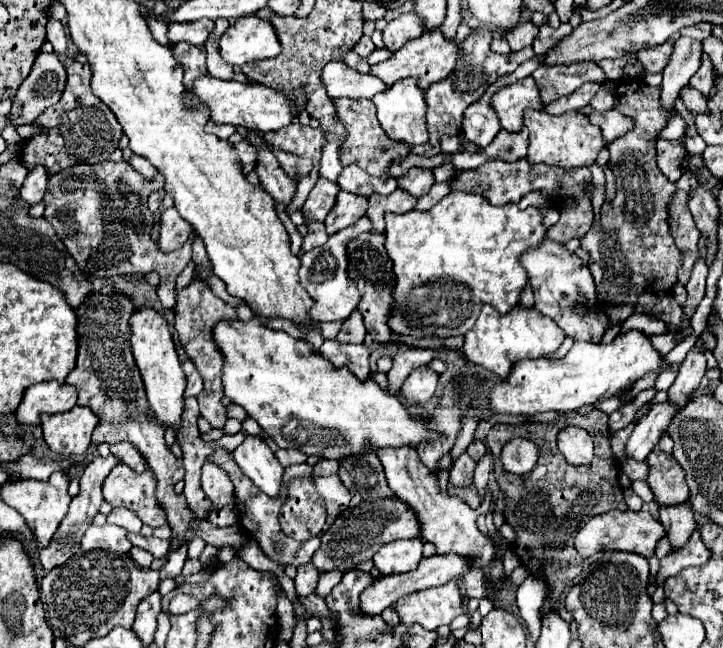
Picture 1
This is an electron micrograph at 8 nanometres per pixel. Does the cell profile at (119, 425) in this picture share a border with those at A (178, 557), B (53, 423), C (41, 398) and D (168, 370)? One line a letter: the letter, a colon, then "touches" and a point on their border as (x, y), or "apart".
A: touches (177, 547)
B: touches (95, 415)
C: touches (76, 390)
D: touches (140, 373)

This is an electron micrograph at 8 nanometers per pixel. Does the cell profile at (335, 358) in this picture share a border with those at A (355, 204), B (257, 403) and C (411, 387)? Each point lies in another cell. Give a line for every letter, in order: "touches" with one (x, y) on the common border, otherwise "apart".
A: apart
B: touches (342, 367)
C: apart

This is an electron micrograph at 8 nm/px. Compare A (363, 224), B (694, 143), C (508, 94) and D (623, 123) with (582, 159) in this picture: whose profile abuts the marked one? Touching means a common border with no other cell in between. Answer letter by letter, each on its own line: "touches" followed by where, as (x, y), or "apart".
A: apart
B: apart
C: touches (526, 109)
D: touches (597, 126)

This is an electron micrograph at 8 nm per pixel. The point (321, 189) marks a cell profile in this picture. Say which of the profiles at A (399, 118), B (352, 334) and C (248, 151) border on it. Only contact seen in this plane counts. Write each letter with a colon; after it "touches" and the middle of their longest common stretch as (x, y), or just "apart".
A: apart
B: apart
C: apart

